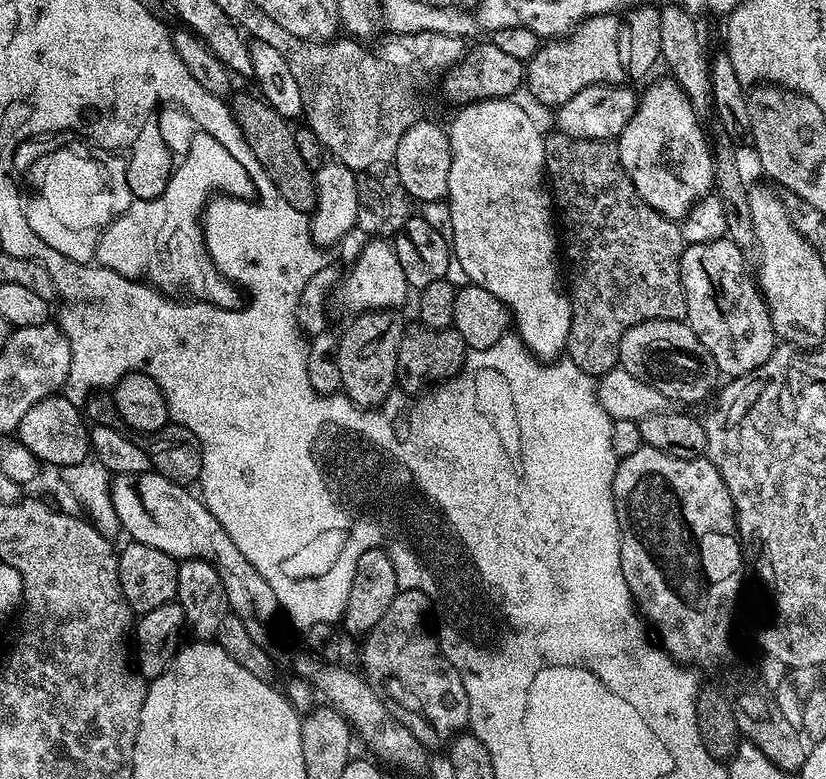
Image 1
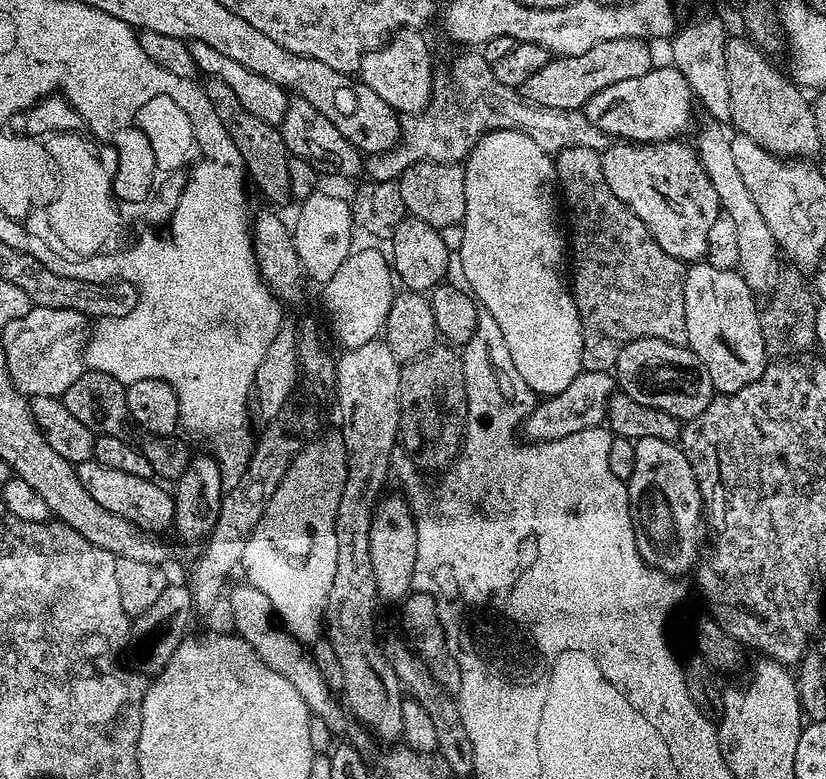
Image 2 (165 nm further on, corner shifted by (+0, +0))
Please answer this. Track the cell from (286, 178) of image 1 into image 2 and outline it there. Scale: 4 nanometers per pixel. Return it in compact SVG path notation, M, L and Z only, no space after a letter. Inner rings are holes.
M208 78L202 84L206 98L210 98L210 106L214 106L214 114L226 126L226 134L234 142L238 150L243 167L248 167L248 172L252 175L254 183L260 187L260 192L268 200L273 200L276 204L284 204L293 199L290 186L290 173L287 170L290 153L284 144L284 139L277 125L270 122L262 122L262 118L257 118L255 114L250 114L242 102L238 102L238 94L226 86L226 82L215 78Z

